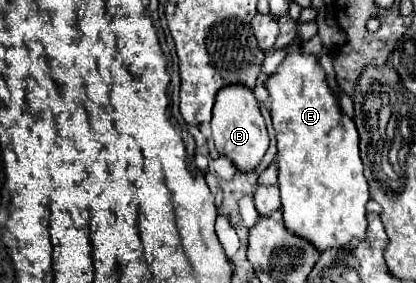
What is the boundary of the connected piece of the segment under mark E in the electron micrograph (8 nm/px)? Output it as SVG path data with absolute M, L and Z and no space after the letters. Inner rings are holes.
M299 44L287 46L287 58L279 64L275 74L267 80L271 96L271 116L277 134L277 168L283 220L291 234L307 238L319 252L329 248L341 248L351 240L365 238L365 204L369 200L369 184L363 176L363 162L359 156L359 134L355 122L339 108L337 98L331 94L325 72L317 62L317 56L301 54Z

